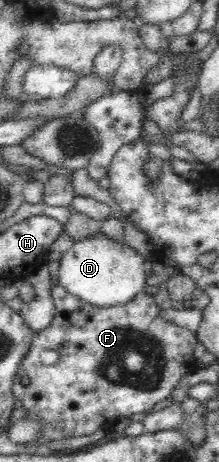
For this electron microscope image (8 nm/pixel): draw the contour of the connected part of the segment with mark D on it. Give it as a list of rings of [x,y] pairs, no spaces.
[[[104,234],[95,235],[95,237],[74,241],[71,249],[65,251],[59,259],[58,282],[83,303],[89,303],[94,307],[117,307],[117,305],[129,303],[139,292],[144,291],[145,279],[148,277],[146,267],[143,257],[130,249],[124,241],[111,241]]]

